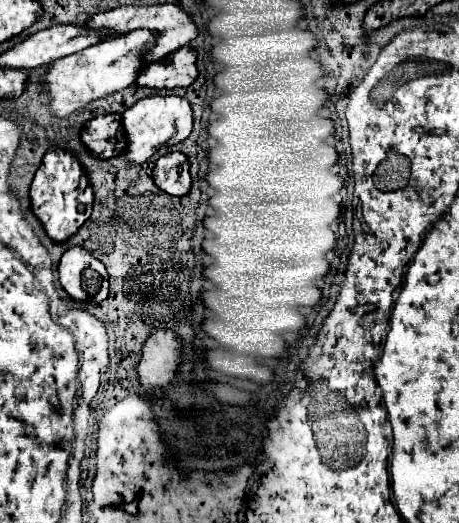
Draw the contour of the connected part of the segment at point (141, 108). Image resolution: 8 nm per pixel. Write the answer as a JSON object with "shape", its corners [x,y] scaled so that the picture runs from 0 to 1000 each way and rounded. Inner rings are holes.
{"shape":[[[342,182],[342,185],[316,185],[285,201],[268,216],[268,247],[277,254],[277,285],[268,289],[268,300],[285,315],[316,312],[346,281],[373,281],[394,273],[420,247],[420,224],[416,224],[416,201],[399,185],[381,182]]]}

